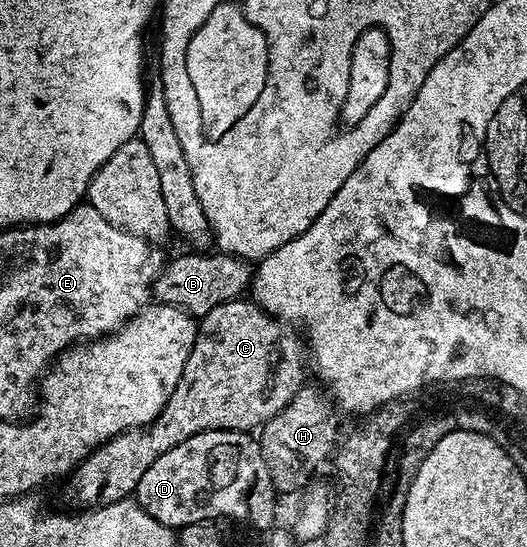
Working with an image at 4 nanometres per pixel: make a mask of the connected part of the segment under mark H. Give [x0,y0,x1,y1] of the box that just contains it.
[258,384,338,495]

